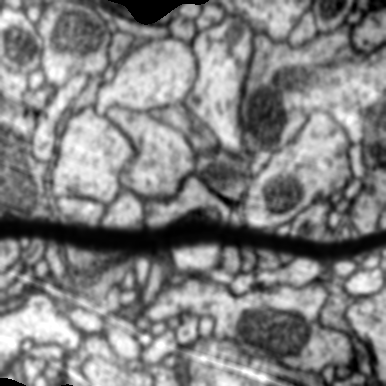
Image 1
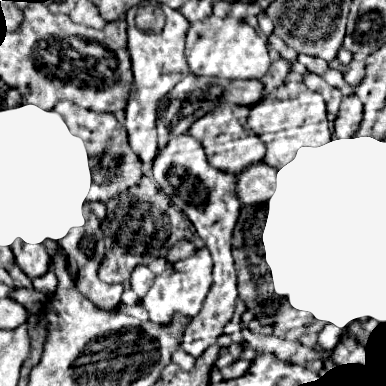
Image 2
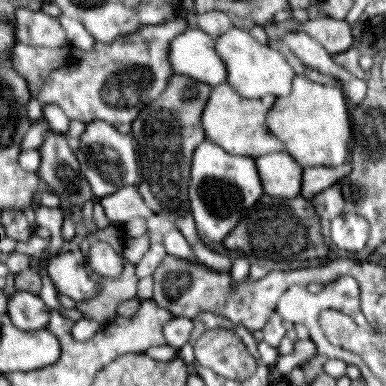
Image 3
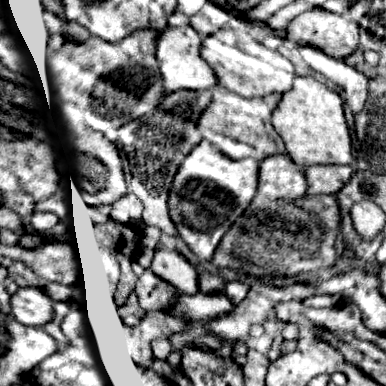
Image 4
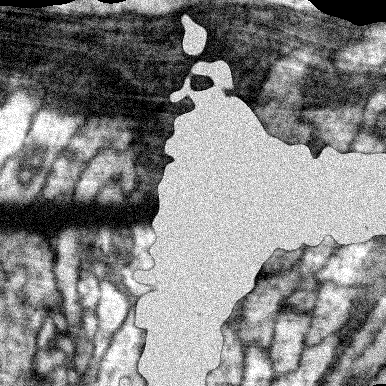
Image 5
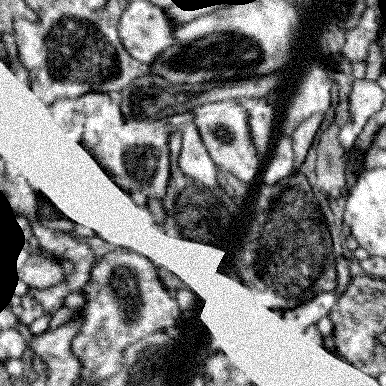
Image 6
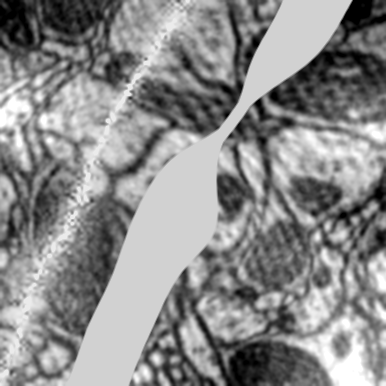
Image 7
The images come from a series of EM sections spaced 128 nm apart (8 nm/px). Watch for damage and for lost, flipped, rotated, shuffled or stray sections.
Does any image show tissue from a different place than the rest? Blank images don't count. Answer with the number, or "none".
5

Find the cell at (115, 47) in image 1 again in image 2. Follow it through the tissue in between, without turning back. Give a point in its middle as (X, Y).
(275, 42)

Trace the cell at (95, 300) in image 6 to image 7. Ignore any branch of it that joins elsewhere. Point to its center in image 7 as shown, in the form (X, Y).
(304, 314)

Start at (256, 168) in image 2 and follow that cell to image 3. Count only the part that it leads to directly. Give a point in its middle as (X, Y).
(281, 175)

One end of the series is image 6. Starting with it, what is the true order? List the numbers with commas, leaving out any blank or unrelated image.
6, 7, 2, 1, 4, 3

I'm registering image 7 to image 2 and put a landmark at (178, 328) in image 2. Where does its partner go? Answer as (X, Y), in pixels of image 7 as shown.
(220, 345)

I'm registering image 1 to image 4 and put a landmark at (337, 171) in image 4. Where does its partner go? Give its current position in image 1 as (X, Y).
(63, 205)

